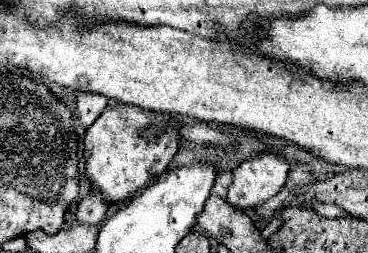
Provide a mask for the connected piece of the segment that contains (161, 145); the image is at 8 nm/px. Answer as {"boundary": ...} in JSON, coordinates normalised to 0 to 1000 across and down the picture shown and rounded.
{"boundary":[[[299,411],[283,427],[272,466],[234,514],[234,704],[245,743],[283,775],[288,806],[326,806],[370,751],[402,735],[418,696],[451,680],[467,617],[484,601],[489,538],[478,514],[446,514],[446,530],[435,522],[408,553],[380,538],[380,506],[408,498],[418,474],[418,443],[375,435],[370,419],[342,411]]]}

